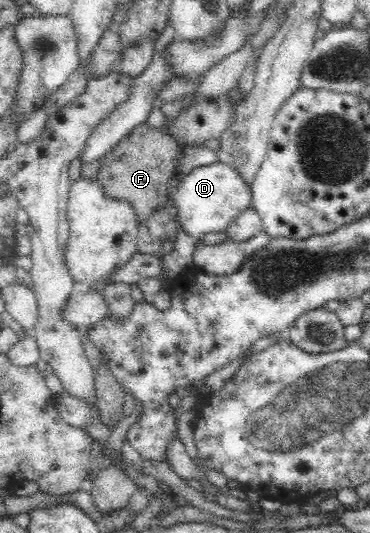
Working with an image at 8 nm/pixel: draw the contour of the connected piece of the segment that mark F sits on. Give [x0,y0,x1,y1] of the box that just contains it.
[96,122,182,224]

